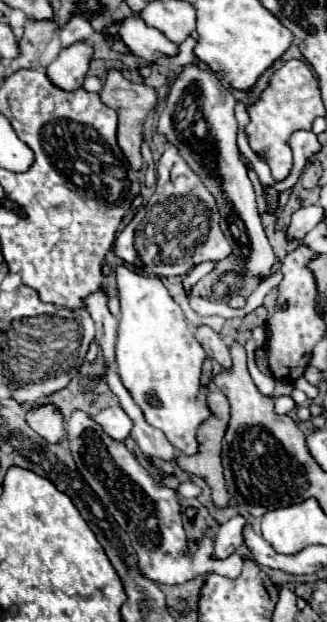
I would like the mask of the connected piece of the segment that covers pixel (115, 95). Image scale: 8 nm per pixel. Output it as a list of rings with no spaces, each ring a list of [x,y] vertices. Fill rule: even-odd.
[[[112,69],[108,73],[108,79],[100,91],[100,99],[104,105],[112,107],[118,113],[118,147],[126,155],[130,167],[134,171],[142,169],[142,155],[140,155],[140,141],[142,141],[142,125],[146,115],[156,107],[156,91],[154,87],[148,87],[144,83],[132,83],[122,77],[120,71]]]

